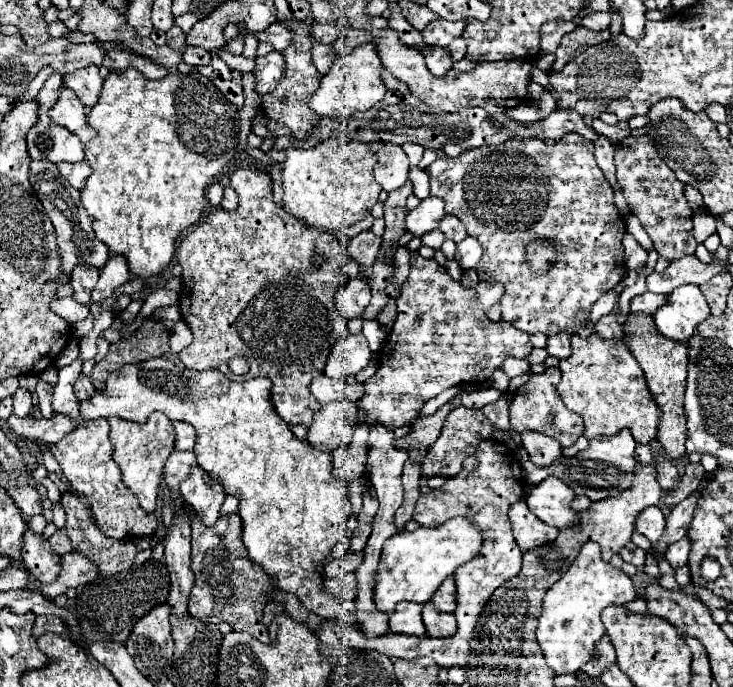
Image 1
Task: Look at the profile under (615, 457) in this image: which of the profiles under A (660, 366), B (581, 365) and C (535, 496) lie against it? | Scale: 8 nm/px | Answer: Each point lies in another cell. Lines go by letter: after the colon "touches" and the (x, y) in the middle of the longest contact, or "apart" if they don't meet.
A: apart
B: touches (618, 432)
C: touches (559, 480)

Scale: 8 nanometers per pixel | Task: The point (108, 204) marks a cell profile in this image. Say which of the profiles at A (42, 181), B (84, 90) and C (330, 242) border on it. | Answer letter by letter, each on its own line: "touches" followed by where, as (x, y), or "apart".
A: touches (92, 226)
B: touches (98, 96)
C: touches (185, 232)

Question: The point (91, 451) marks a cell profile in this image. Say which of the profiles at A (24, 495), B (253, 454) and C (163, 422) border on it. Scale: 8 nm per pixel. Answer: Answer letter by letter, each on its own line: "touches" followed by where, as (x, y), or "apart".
A: apart
B: touches (94, 418)
C: touches (121, 472)

